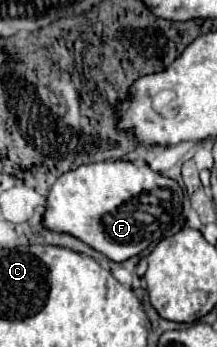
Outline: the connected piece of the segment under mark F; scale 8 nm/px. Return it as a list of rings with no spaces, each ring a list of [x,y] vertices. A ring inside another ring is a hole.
[[[129,160],[93,162],[79,166],[57,178],[47,196],[45,228],[55,232],[69,232],[71,236],[83,240],[91,248],[105,254],[109,260],[125,262],[133,256],[139,256],[153,242],[159,242],[177,222],[181,222],[183,198],[185,194],[177,180],[151,170],[145,162],[129,162]]]

